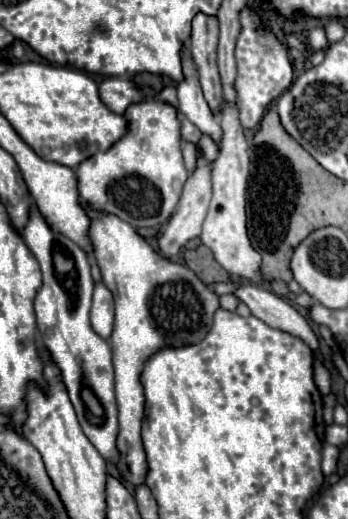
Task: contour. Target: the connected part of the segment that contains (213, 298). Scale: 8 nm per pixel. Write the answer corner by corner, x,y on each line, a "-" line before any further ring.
80,202
90,218
88,238
92,244
92,254
100,266
102,280
114,294
116,302
116,322
114,332
110,338
112,354
114,354
114,372
116,372
116,402
118,402
118,420
120,420
120,434
118,434
118,450
120,462
118,468
122,476
132,484
142,484
146,476
146,454
140,440
140,426
144,418
144,392
140,384
140,372
144,362
164,346
184,346
184,344
198,344
204,340
212,326
212,316
218,310
218,296
208,290
208,286
188,268
154,252
154,248
136,234
136,230
124,222
122,218
94,210
88,202

